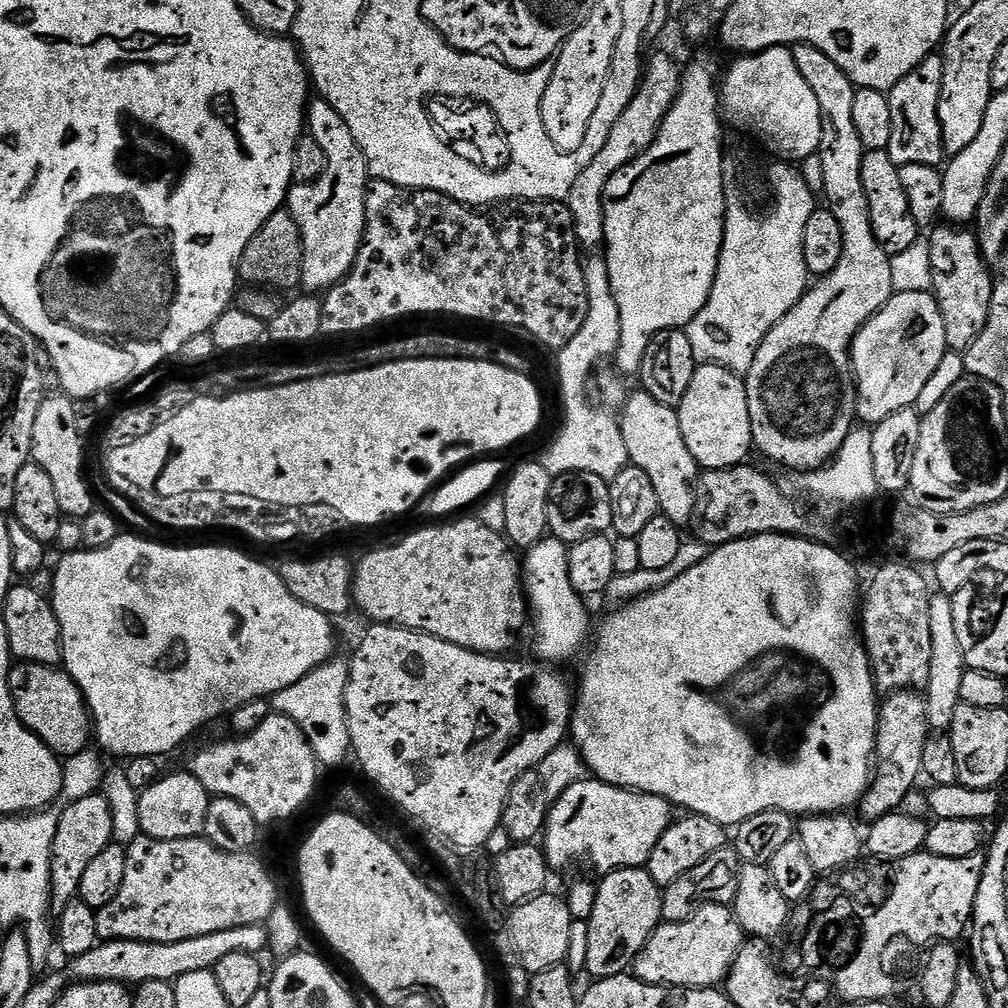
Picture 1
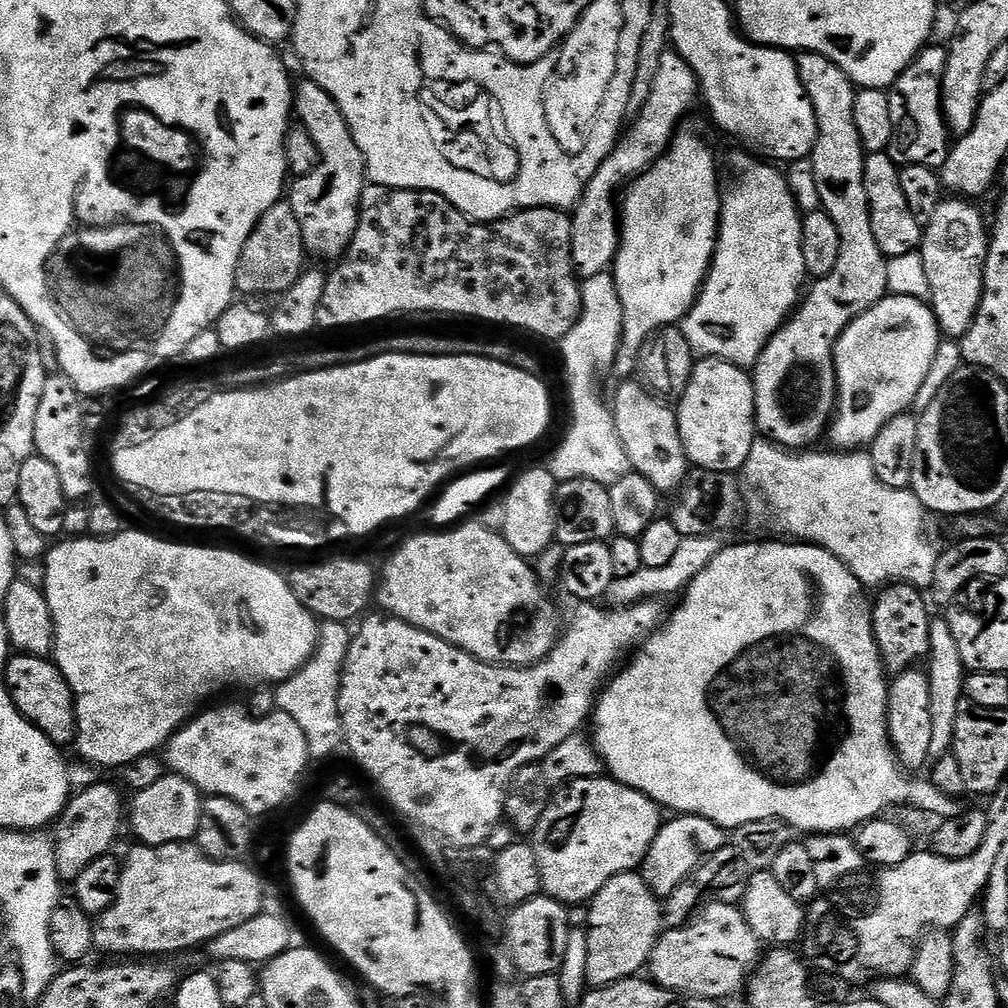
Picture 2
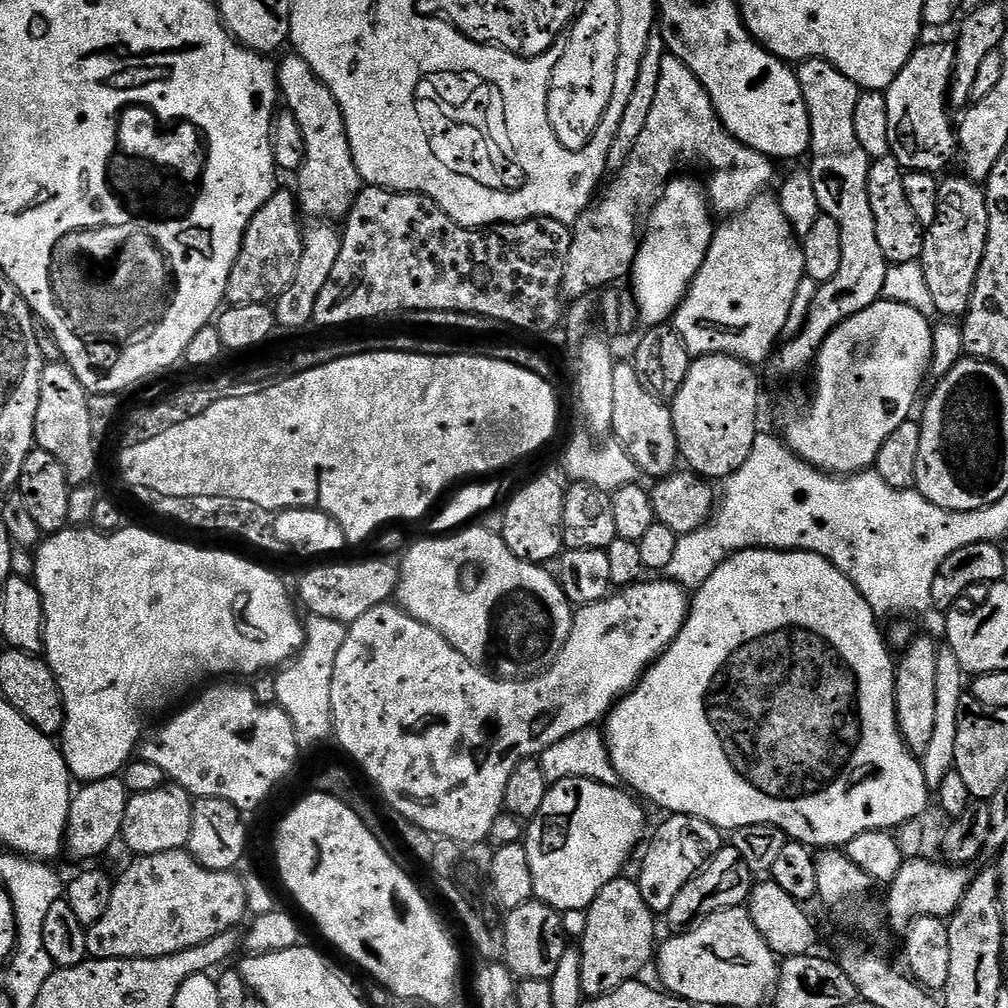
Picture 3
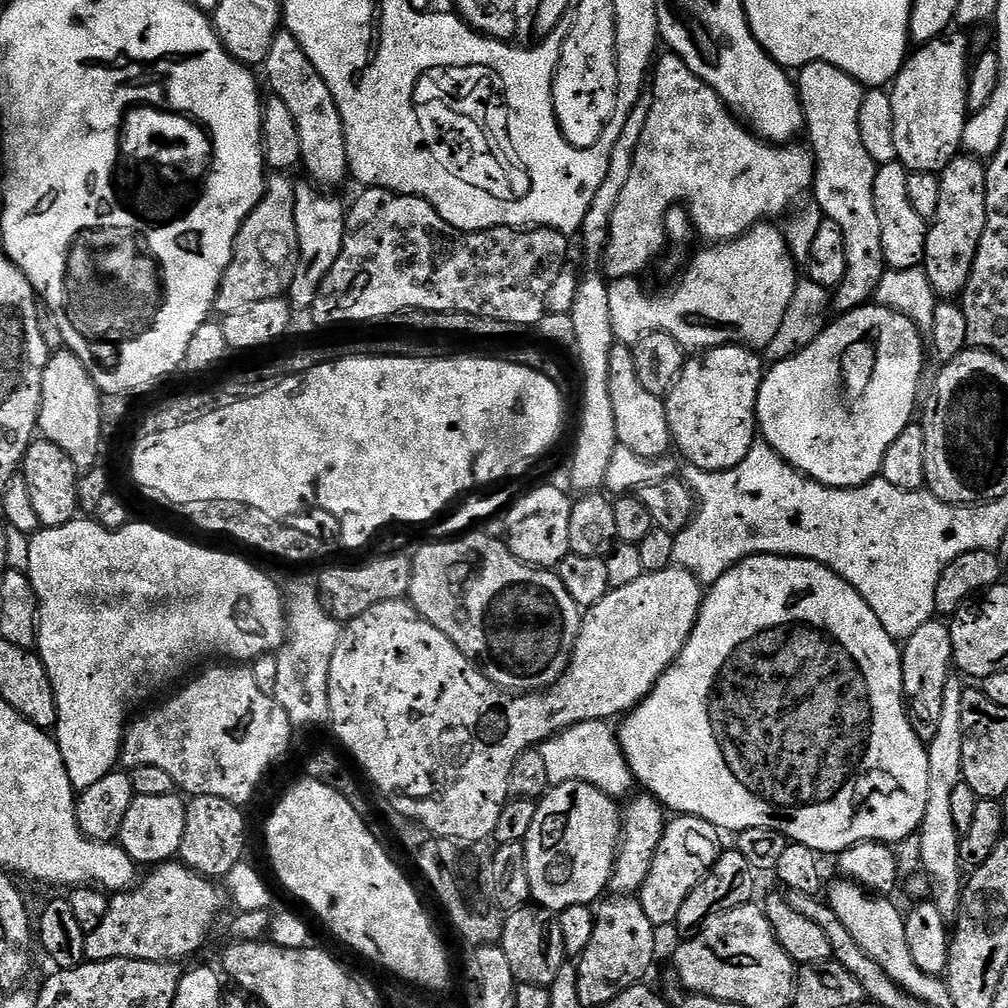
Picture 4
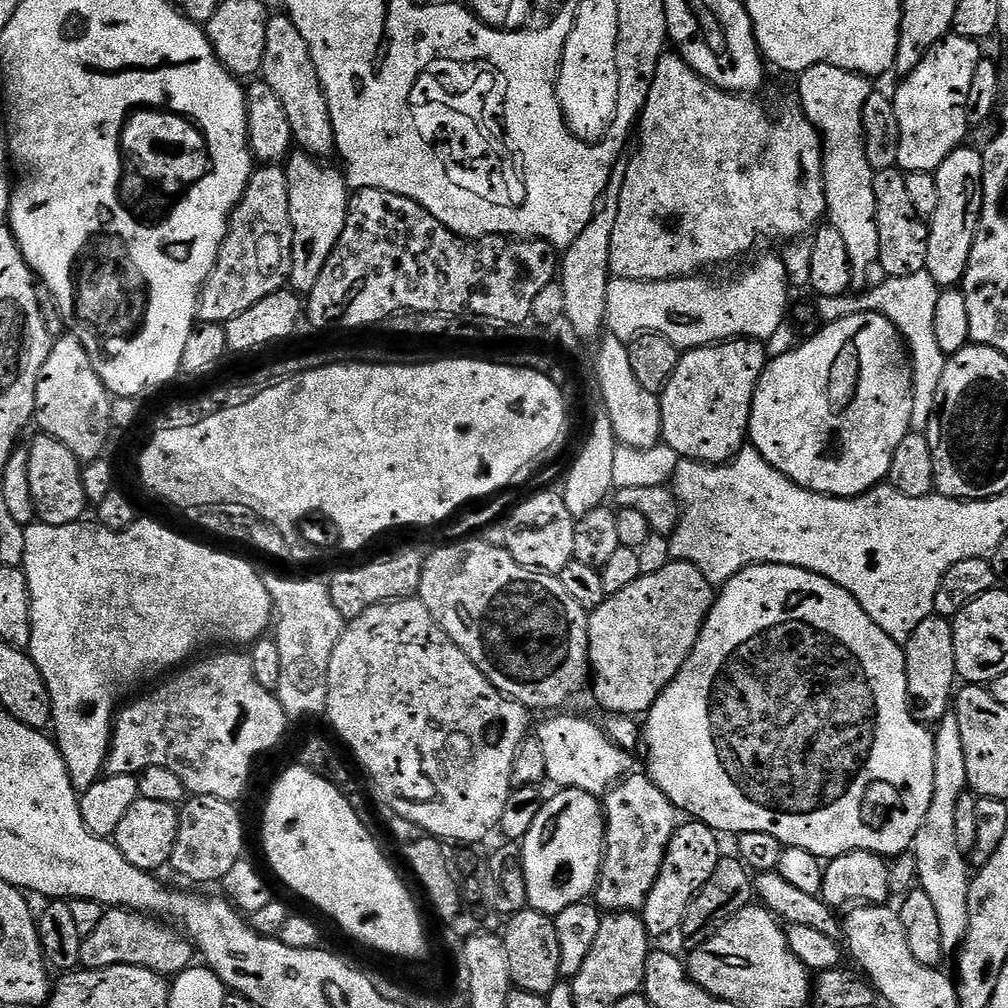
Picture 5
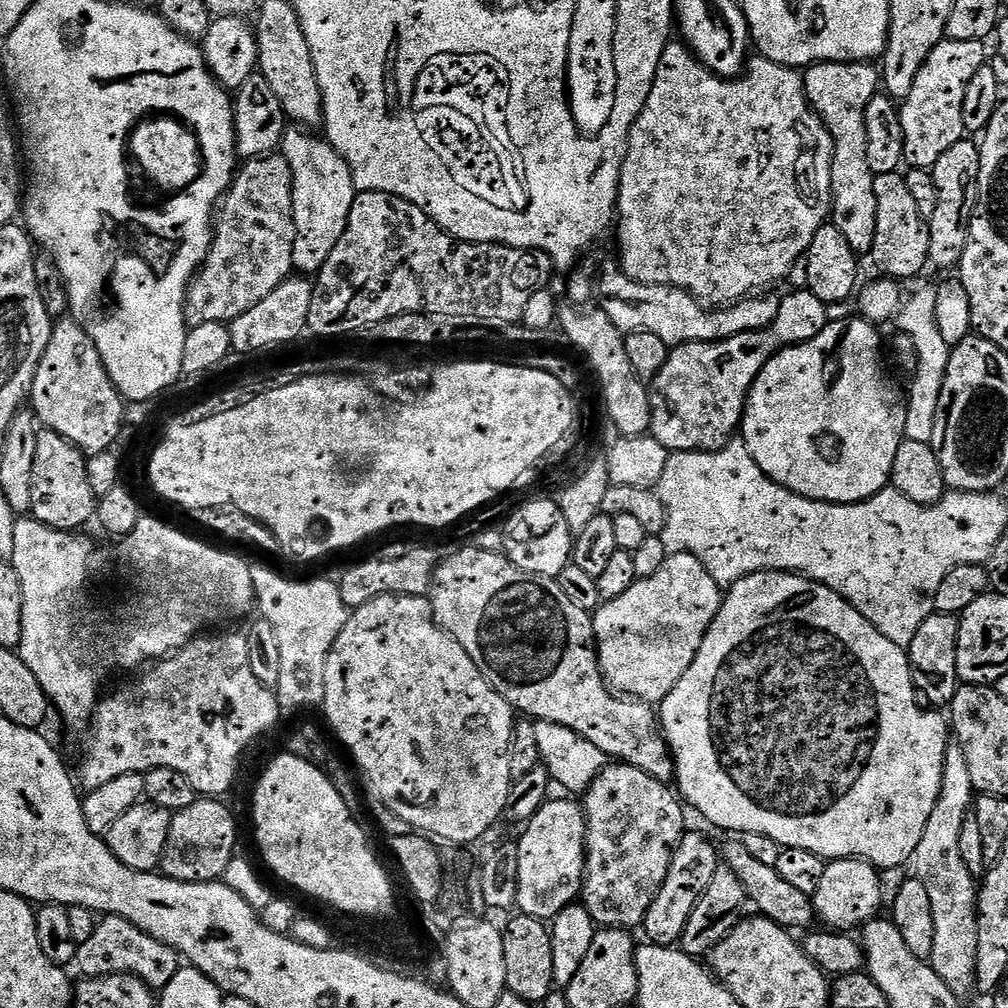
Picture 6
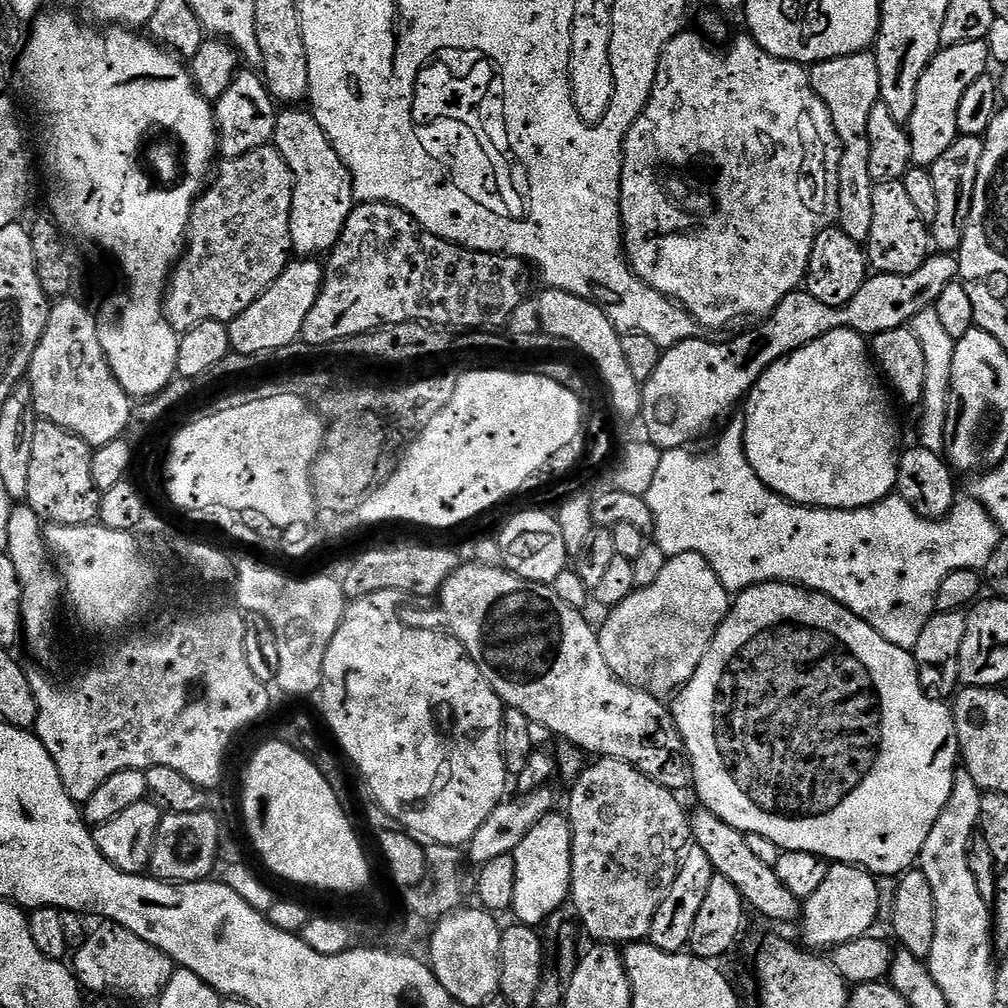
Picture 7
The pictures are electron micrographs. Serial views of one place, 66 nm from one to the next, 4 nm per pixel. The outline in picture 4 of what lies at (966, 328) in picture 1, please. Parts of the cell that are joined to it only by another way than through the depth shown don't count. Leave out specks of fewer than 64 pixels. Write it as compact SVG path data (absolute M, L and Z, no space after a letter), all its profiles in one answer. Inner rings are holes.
M957 154L939 173L938 214L928 226L922 265L937 297L956 298L964 291L986 226L986 164L983 159Z

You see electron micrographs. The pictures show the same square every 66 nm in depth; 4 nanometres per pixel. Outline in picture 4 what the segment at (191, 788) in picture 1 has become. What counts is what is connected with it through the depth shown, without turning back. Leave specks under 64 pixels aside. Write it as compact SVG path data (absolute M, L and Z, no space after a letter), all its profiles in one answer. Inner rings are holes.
M150 794L132 797L130 810L122 818L118 847L138 866L155 866L175 861L180 855L182 834L186 831L187 803L176 794Z

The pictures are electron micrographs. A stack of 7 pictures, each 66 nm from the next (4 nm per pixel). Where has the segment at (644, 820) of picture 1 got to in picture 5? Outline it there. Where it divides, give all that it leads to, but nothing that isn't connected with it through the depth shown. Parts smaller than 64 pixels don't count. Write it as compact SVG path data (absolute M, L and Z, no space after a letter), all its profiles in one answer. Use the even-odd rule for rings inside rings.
M561 788L545 799L530 834L522 842L524 869L526 870L526 894L528 907L542 914L555 917L560 911L575 903L587 901L595 893L604 861L604 810L601 801L586 790Z

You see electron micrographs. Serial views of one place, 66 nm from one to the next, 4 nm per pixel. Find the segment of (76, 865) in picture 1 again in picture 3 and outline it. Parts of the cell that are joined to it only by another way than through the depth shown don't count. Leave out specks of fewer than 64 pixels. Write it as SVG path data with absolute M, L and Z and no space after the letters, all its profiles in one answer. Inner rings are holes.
M111 776L101 780L90 780L84 788L72 797L72 805L68 811L68 825L64 831L64 843L67 855L76 860L92 862L95 856L100 856L112 843L121 839L122 822L126 818L129 791L120 776Z

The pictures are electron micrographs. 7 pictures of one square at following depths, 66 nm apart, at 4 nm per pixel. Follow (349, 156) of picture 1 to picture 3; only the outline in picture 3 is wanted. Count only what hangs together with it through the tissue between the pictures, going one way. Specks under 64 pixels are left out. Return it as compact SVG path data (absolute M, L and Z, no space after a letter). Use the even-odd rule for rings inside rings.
M289 54L284 61L279 61L276 81L280 83L283 107L298 118L298 127L306 141L306 158L298 173L299 211L320 222L343 221L354 206L362 181L358 166L354 166L354 154L350 150L342 110L322 78L318 78L318 74L314 74L314 70L310 70L310 66L298 55Z

